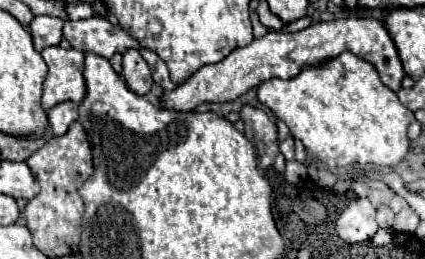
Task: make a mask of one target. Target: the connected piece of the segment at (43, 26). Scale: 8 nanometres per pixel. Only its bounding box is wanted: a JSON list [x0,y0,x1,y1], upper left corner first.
[29,16,65,52]

